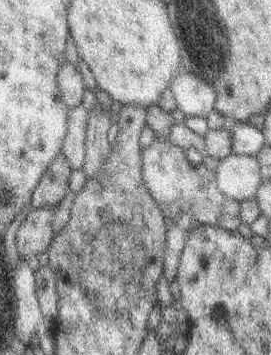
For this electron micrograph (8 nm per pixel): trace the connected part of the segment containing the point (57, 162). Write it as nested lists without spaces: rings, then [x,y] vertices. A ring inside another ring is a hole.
[[[61,153],[55,155],[47,165],[41,179],[31,194],[30,207],[56,209],[68,191],[68,179],[71,169]]]

